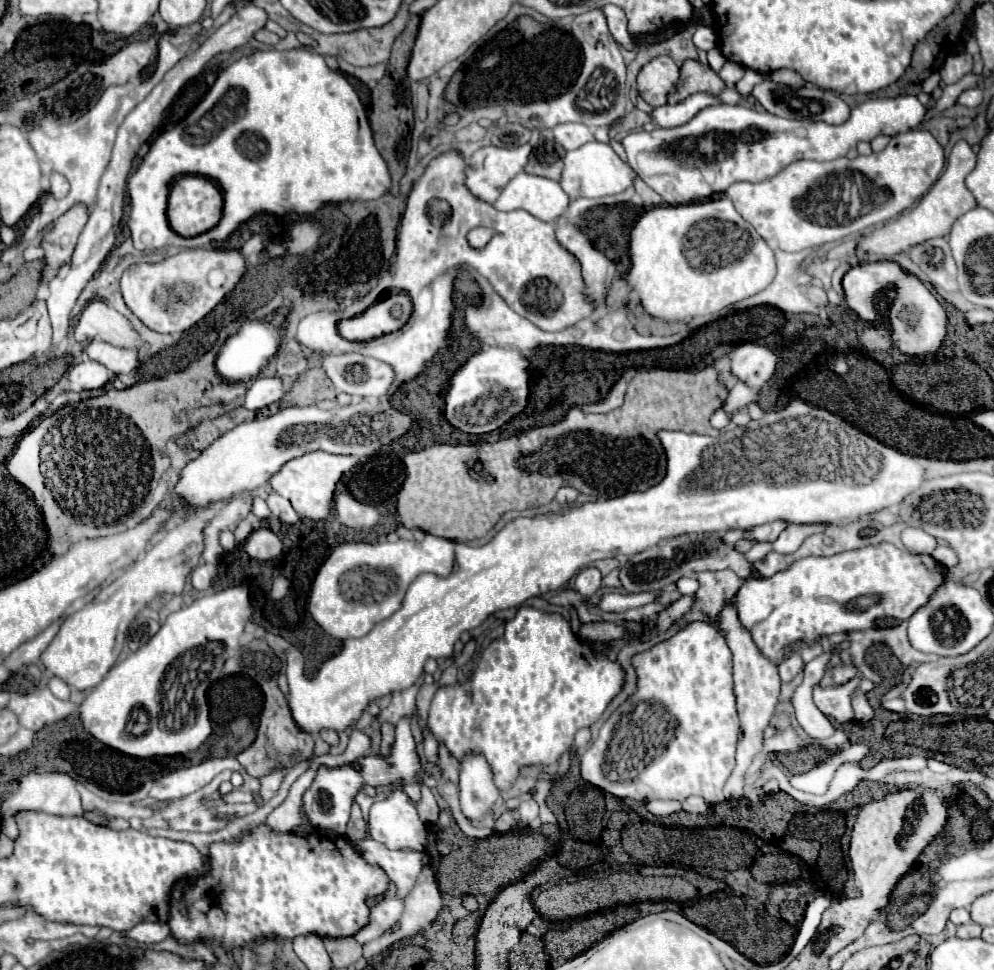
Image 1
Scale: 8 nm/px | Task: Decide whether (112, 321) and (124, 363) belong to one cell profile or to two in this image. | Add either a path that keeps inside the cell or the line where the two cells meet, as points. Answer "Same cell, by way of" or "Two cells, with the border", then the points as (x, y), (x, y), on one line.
Two cells, with the border (88, 341), (100, 340), (109, 343), (110, 345), (113, 345), (117, 348), (136, 350), (137, 352), (141, 353)

